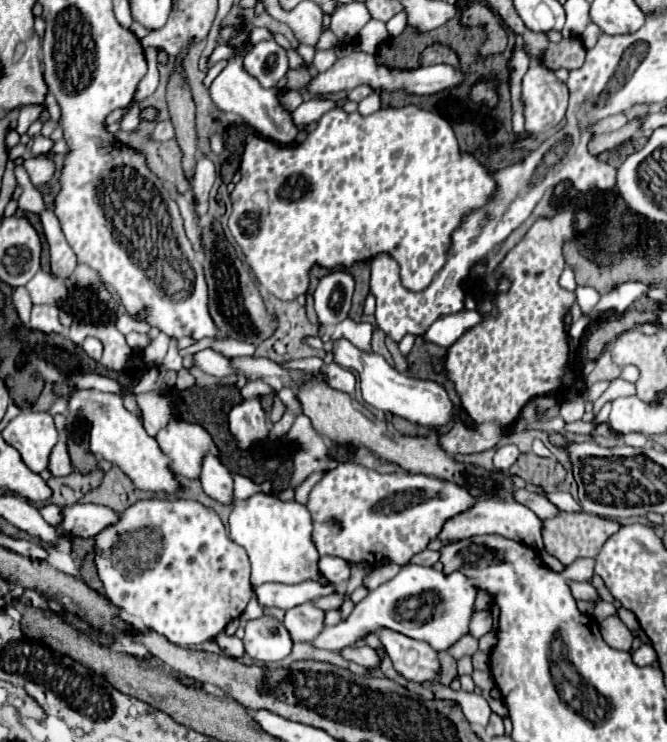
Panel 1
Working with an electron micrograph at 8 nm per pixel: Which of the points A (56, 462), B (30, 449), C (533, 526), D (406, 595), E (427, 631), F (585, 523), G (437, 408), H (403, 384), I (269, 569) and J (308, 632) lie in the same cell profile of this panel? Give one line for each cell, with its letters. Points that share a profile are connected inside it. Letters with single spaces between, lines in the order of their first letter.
A
B
C
D E
F
G H
I
J

